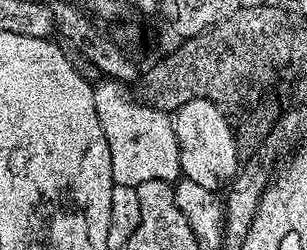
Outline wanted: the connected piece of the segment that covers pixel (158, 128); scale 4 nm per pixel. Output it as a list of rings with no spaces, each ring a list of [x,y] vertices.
[[[100,81],[93,86],[94,109],[98,109],[98,121],[102,121],[102,133],[106,133],[106,145],[110,145],[110,169],[113,184],[137,187],[146,181],[166,181],[175,184],[181,178],[179,145],[173,127],[173,116],[167,111],[147,107],[139,98],[128,96],[129,88],[115,81]]]

